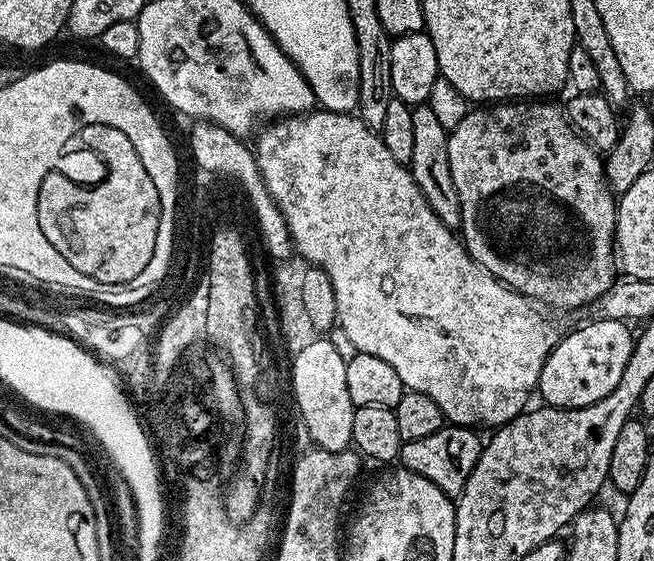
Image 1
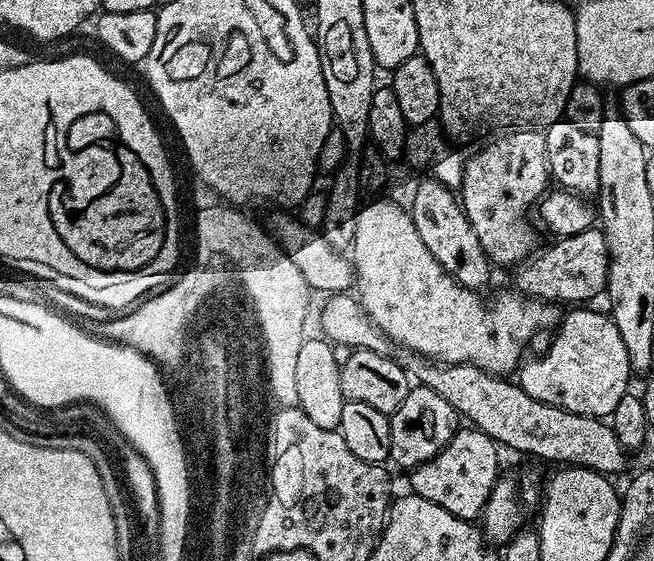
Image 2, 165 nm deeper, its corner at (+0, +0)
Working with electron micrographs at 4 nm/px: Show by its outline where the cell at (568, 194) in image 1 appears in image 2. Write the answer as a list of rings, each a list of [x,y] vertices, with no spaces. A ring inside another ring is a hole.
[[[512,130],[501,136],[504,136],[501,140],[478,149],[472,157],[465,159],[458,195],[489,261],[496,266],[519,266],[537,251],[536,232],[527,216],[528,211],[531,208],[533,211],[534,205],[545,195],[544,183],[550,180],[548,160],[543,131]]]

